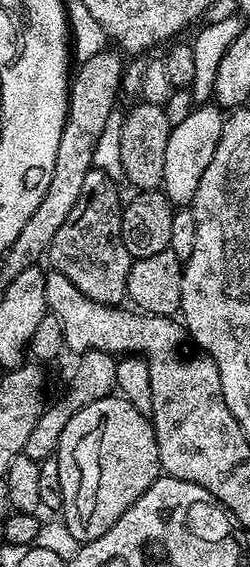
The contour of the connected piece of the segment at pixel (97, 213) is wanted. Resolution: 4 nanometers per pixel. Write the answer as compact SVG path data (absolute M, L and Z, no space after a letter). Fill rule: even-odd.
M93 169L85 173L85 185L69 217L57 229L49 252L50 266L61 272L85 297L106 307L122 304L127 299L127 278L133 258L121 237L121 221L124 200L119 200L119 191L113 179L103 171Z

